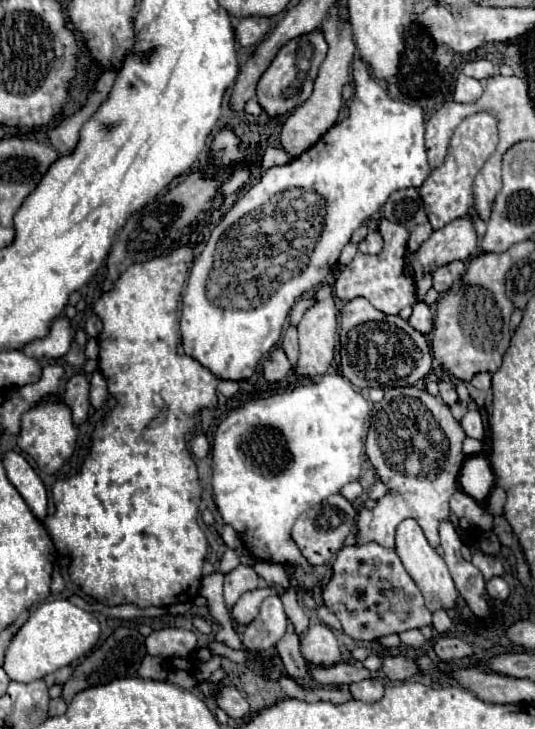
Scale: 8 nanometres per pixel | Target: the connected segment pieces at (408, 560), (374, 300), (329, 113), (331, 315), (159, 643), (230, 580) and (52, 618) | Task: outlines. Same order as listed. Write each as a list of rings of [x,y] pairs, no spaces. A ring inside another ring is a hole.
[[[403,520],[397,528],[395,540],[397,540],[395,550],[397,550],[405,570],[409,572],[409,576],[417,582],[417,588],[421,590],[421,594],[425,598],[425,606],[431,612],[435,612],[435,610],[455,610],[457,608],[457,588],[453,584],[453,578],[451,578],[451,574],[445,566],[445,560],[429,546],[419,524],[415,520]]]
[[[383,218],[381,220],[381,236],[385,240],[381,254],[377,254],[377,256],[357,254],[347,266],[341,266],[337,280],[335,280],[335,294],[341,300],[353,300],[357,296],[363,296],[377,310],[381,310],[385,314],[399,314],[401,308],[415,306],[415,302],[417,302],[415,278],[405,270],[409,230],[405,230],[399,224],[387,224],[387,220]]]
[[[337,8],[331,10],[331,16],[325,20],[323,24],[323,34],[325,40],[329,44],[329,54],[321,64],[319,76],[315,80],[315,90],[311,94],[311,98],[299,106],[283,124],[281,128],[281,146],[283,150],[291,156],[297,158],[299,154],[303,154],[309,146],[313,146],[325,132],[329,132],[329,128],[337,122],[337,114],[341,108],[341,88],[345,82],[351,80],[351,60],[355,54],[355,44],[353,44],[353,32],[351,32],[351,24],[343,24],[337,16]]]
[[[323,285],[315,292],[315,304],[303,314],[297,330],[299,330],[299,362],[295,366],[295,374],[299,376],[319,376],[325,374],[329,362],[333,360],[333,350],[337,342],[337,308],[333,302],[333,290],[329,285]]]
[[[163,628],[145,638],[147,652],[159,658],[187,658],[197,648],[197,634],[181,628]]]
[[[239,564],[225,576],[225,604],[227,608],[233,608],[233,604],[239,600],[241,594],[255,590],[259,584],[259,576],[253,568]]]
[[[49,600],[39,604],[29,620],[19,628],[19,632],[13,636],[11,644],[5,650],[5,664],[3,670],[13,682],[29,684],[33,680],[45,678],[47,674],[69,666],[73,660],[87,654],[97,638],[99,638],[99,622],[93,614],[81,610],[79,606],[67,602],[67,600]]]

